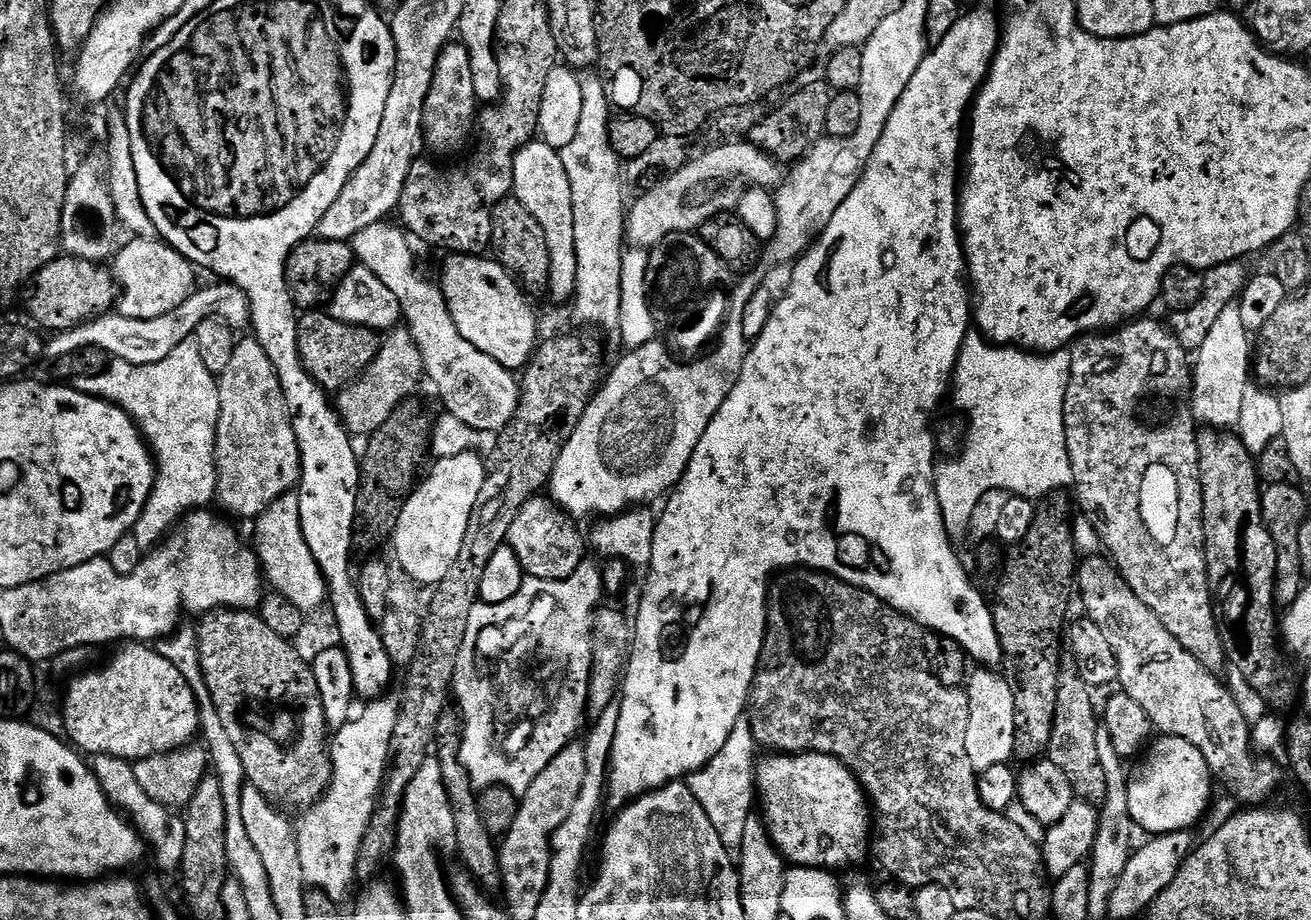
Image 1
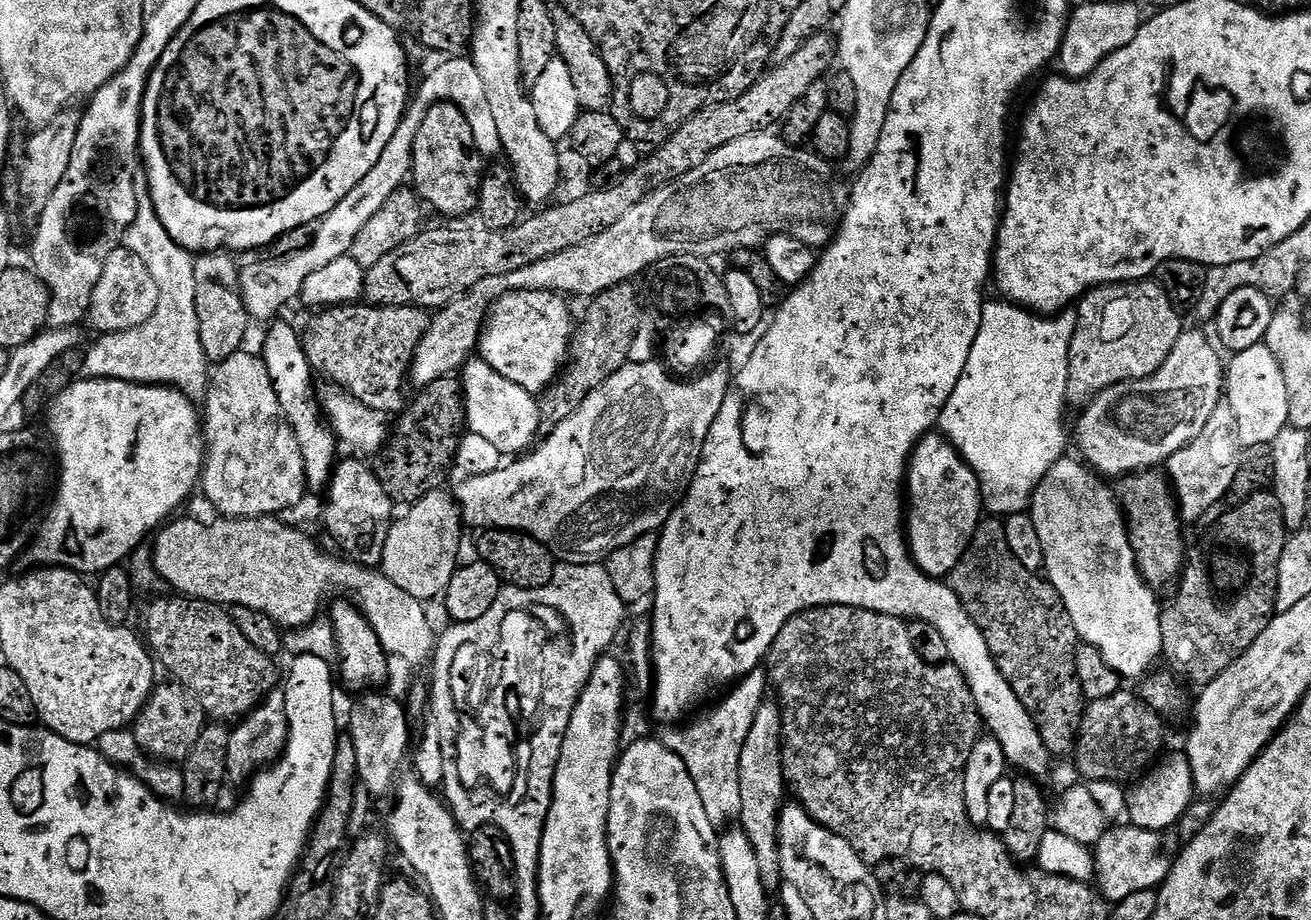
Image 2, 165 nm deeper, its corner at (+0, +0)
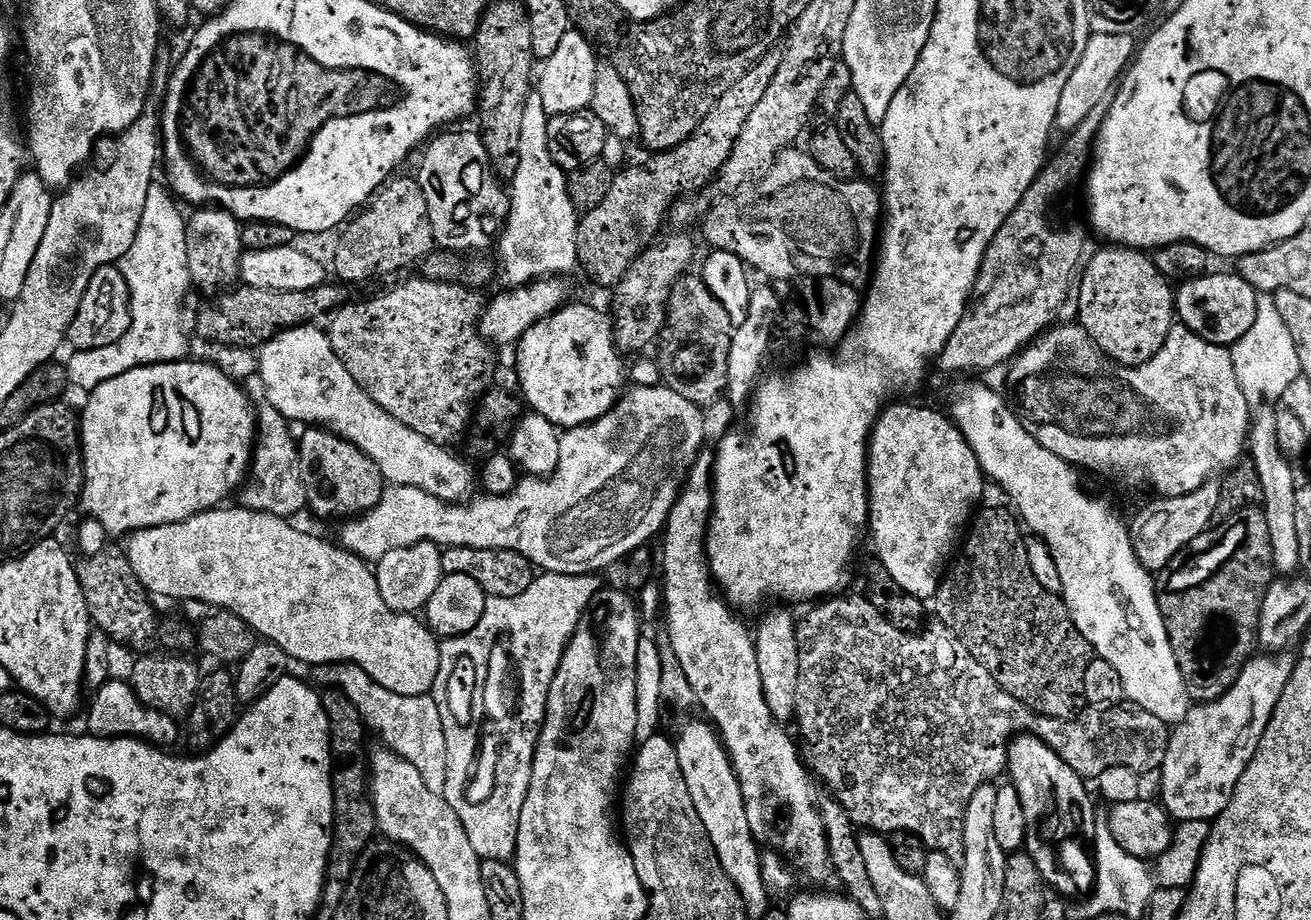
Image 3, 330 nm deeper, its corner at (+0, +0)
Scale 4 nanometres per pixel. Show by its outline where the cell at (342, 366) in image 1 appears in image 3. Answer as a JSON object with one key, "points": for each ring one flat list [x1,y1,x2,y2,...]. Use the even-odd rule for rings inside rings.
{"points":[[419,279,408,280,405,284,400,284,397,288,392,288,389,292,374,297,373,300,362,301,361,304,345,303,331,313,330,319,327,321,329,324,326,324,326,331,334,346,334,354,338,354,342,366,346,366,346,370,350,370,350,378,354,378,354,382,358,382,358,386,362,386,364,393,375,404,382,406,382,410,386,410,386,414,398,418,398,422,402,422,402,426,410,426,410,430,422,434,422,438,430,438,430,442,441,446,452,446,452,443,460,435,463,437,469,431,468,423,472,420,472,411,474,413,477,411,480,397,493,387,492,375,496,372,495,354,497,355,497,353,494,351,493,345,489,344,480,334,480,318,484,315,486,300,485,297,480,297,483,295,477,289,467,288,465,284,451,280]]}

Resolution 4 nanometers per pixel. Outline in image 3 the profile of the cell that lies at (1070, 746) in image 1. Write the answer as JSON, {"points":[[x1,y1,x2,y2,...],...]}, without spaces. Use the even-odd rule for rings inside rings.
{"points":[[1007,507,983,508,975,513,975,523,963,541,962,551,944,573,936,591,936,616,944,623,941,625,945,629,951,630,968,647,975,660,990,670,994,682,998,682,1002,690,1041,716,1071,720,1086,708,1086,666,1090,666,1094,658,1093,650,1086,638,1082,638,1078,626,1074,626,1063,599,1057,593,1038,586,1038,578,1034,578,1026,558,1026,536,1020,533,1021,521]]}

